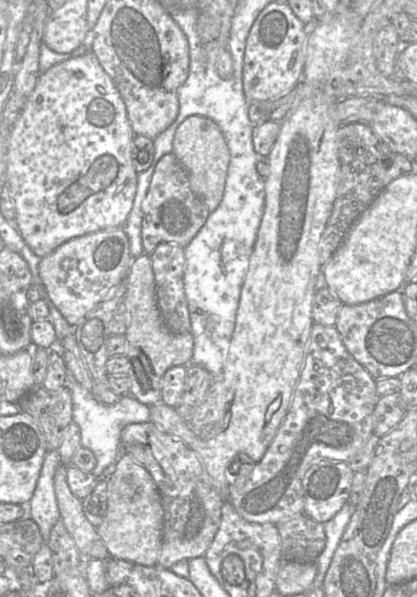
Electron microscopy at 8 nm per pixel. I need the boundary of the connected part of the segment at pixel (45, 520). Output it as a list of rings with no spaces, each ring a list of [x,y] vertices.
[[[48,451],[34,494],[26,505],[26,515],[38,525],[44,543],[49,540],[53,526],[61,519],[54,487],[55,472],[60,465],[58,451]]]

